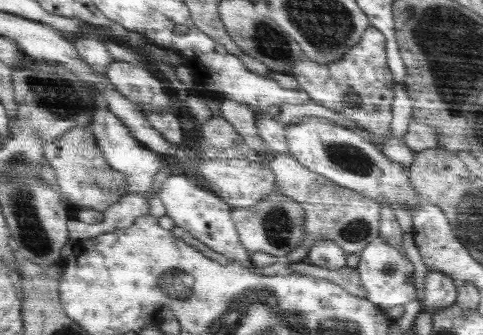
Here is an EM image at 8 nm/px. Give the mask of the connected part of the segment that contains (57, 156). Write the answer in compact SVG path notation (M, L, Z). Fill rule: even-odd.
M90 127L72 128L59 140L48 142L46 157L57 171L62 190L79 206L105 212L117 201L131 194L128 189L128 176L124 172L112 168Z

